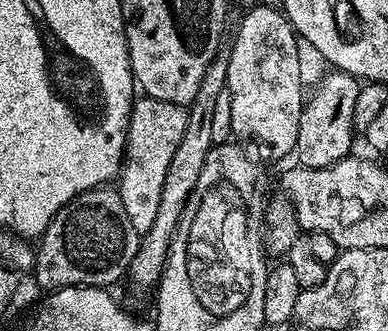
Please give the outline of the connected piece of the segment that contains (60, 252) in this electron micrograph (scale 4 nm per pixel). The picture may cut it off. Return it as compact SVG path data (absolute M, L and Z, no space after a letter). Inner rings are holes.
M113 188L88 190L75 196L51 220L44 234L39 239L35 250L35 275L42 291L62 290L65 286L100 286L112 287L112 282L124 279L129 272L131 260L135 260L135 252L139 252L141 235L131 225L131 216L123 209L120 193Z

